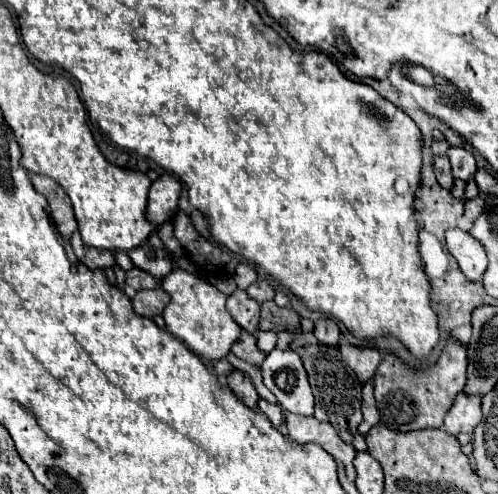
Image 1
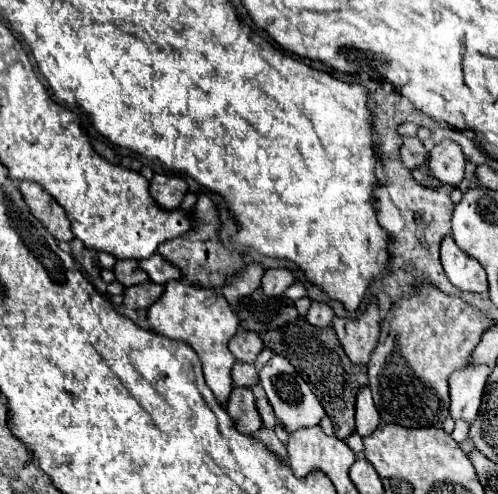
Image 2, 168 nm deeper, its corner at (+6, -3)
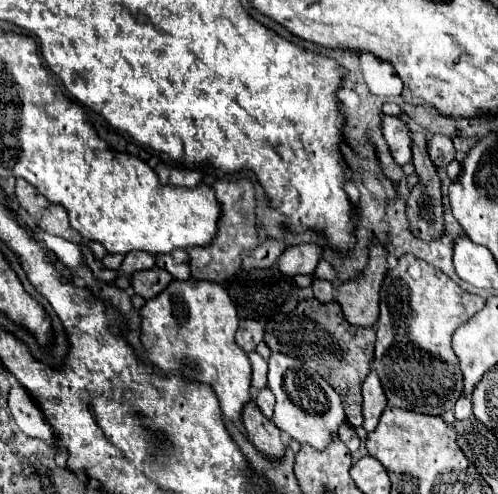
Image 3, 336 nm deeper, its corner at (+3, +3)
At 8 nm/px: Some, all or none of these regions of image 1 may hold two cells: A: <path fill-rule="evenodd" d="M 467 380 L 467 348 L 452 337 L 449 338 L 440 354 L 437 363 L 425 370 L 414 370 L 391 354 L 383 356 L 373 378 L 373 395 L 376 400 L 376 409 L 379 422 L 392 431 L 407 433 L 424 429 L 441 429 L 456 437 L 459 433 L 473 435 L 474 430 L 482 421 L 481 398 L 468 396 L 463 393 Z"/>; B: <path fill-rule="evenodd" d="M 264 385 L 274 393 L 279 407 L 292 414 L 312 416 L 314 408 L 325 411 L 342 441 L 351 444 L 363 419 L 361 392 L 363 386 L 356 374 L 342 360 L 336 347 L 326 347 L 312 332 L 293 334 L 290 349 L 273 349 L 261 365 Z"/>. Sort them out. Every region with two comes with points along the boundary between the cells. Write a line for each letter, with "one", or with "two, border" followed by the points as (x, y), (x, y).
A: two, border (462, 393), (456, 397), (445, 413), (442, 422), (443, 427)
B: two, border (290, 349), (302, 361), (315, 406)

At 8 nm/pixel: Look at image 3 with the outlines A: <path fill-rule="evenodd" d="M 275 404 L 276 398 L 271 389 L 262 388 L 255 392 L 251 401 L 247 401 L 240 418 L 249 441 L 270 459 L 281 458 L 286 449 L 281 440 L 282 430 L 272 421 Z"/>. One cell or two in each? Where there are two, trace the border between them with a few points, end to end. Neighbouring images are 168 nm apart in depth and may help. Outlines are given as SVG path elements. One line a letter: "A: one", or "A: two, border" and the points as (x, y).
A: two, border (254, 396), (255, 405), (271, 420)

